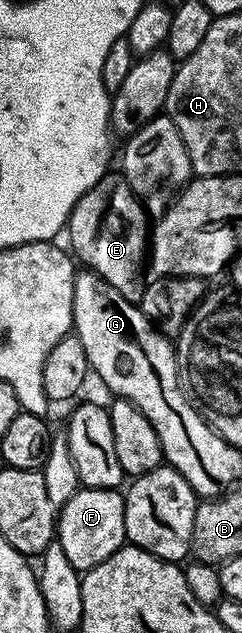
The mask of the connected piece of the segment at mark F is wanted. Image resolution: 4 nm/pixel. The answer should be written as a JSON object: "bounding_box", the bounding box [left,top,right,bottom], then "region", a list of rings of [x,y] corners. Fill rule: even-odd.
{"bounding_box":[57,486,126,573],"region":[[[81,486],[67,503],[59,508],[57,535],[68,562],[77,573],[91,571],[99,562],[107,562],[126,543],[125,497],[115,488],[86,488]]]}

